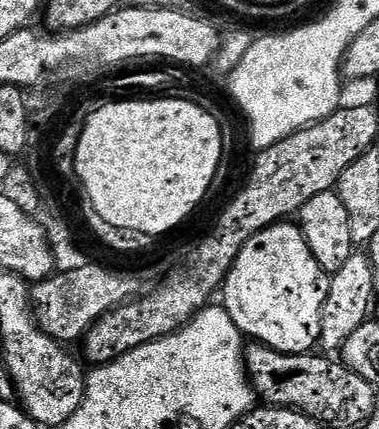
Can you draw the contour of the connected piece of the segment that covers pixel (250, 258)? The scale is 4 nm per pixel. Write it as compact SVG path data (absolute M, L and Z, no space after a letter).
M290 224L267 226L246 241L240 256L236 256L230 275L220 287L220 302L225 306L228 316L232 316L236 328L247 339L271 346L282 354L309 354L318 346L320 316L328 296L330 280L320 264L316 264L316 256L312 256L301 229L297 225L286 225Z

